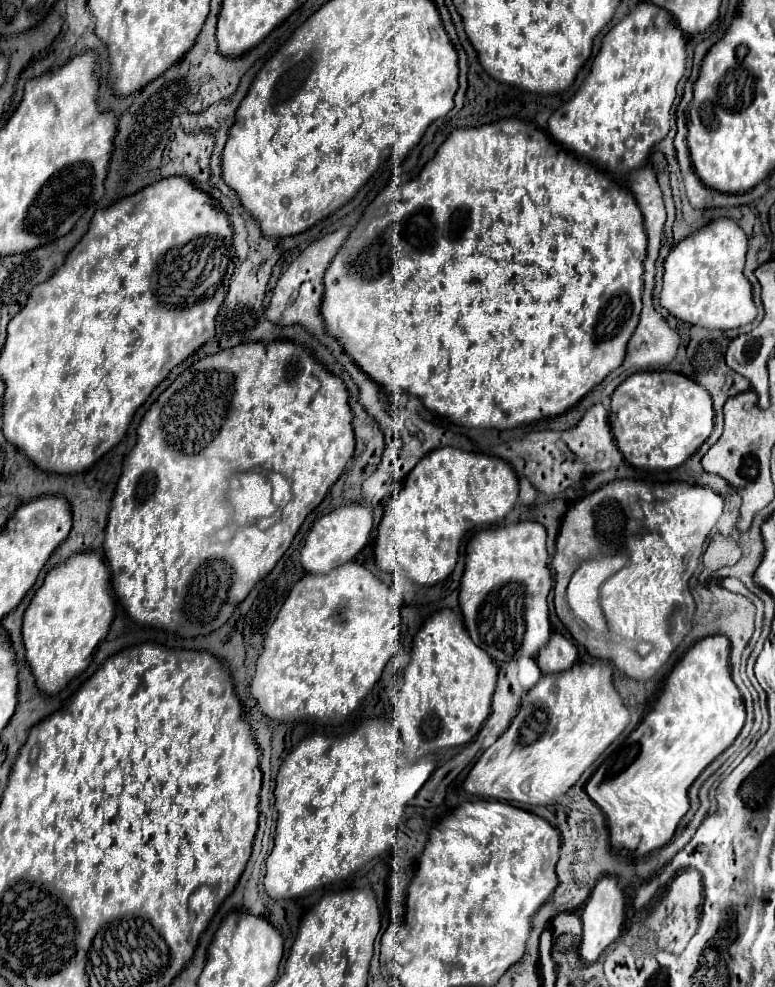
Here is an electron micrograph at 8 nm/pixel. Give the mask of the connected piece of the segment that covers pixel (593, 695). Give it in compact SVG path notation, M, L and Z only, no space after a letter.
M606 661L576 663L572 669L554 675L542 675L540 681L522 697L520 711L512 719L510 727L488 747L464 781L464 789L470 795L520 801L528 805L548 805L568 793L568 789L580 779L580 775L612 745L612 741L630 723L630 711L612 685L612 667Z

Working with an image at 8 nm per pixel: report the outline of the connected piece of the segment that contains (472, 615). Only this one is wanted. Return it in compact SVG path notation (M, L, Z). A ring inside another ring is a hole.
M524 521L516 525L482 529L466 547L466 569L460 585L460 609L464 615L466 629L476 645L490 653L498 663L506 659L536 657L538 649L548 643L550 619L548 619L548 593L552 589L552 573L548 569L546 529L536 521Z

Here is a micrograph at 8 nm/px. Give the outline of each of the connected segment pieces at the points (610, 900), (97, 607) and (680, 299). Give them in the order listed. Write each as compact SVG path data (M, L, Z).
M602 877L594 885L594 889L592 889L592 893L590 893L590 897L588 897L586 905L584 905L584 911L582 911L584 937L582 937L582 945L580 945L580 959L584 963L594 963L600 957L600 953L612 941L618 939L622 923L624 923L624 905L626 905L624 895L622 895L622 891L618 887L618 881L614 877Z
M86 551L72 555L68 561L52 567L42 587L36 591L34 599L30 601L22 621L22 641L26 649L26 661L32 667L40 691L56 695L60 689L66 687L66 683L72 677L82 673L90 665L98 645L106 639L112 619L114 619L114 597L110 591L108 565L102 555L98 555L96 551Z
M716 219L680 241L664 261L660 305L680 321L730 331L750 325L758 309L752 301L752 285L744 277L748 251L746 233L732 219Z

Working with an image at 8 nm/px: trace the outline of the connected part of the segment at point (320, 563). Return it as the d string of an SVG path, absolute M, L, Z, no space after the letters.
M346 505L338 507L332 513L320 517L310 533L306 535L306 543L300 555L300 563L308 573L330 573L338 565L344 565L352 561L368 543L370 531L372 531L374 519L372 519L372 509L364 505Z

